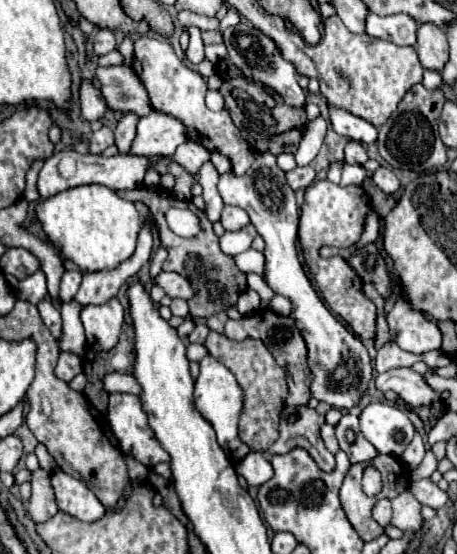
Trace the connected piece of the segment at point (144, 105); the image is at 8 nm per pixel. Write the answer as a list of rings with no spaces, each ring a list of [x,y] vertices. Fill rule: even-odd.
[[[124,65],[98,67],[96,75],[110,111],[138,113],[138,117],[144,117],[152,111],[150,99],[146,97],[146,89],[142,89],[142,81],[134,77],[134,69]]]

